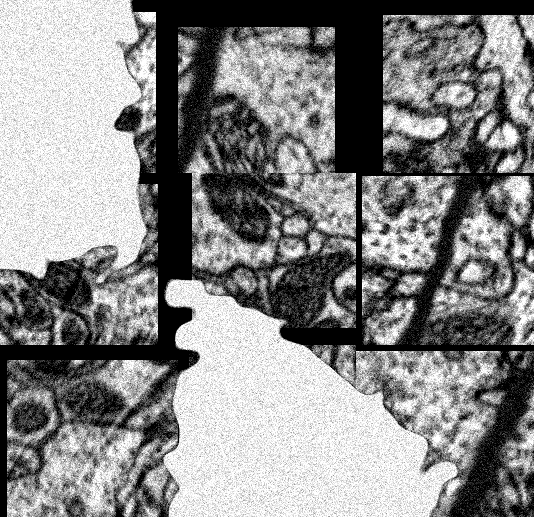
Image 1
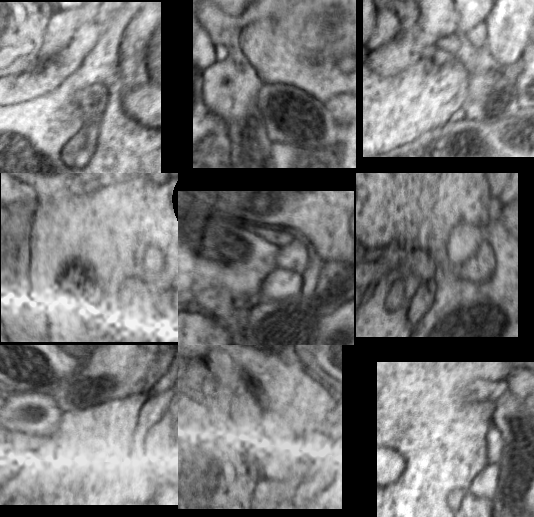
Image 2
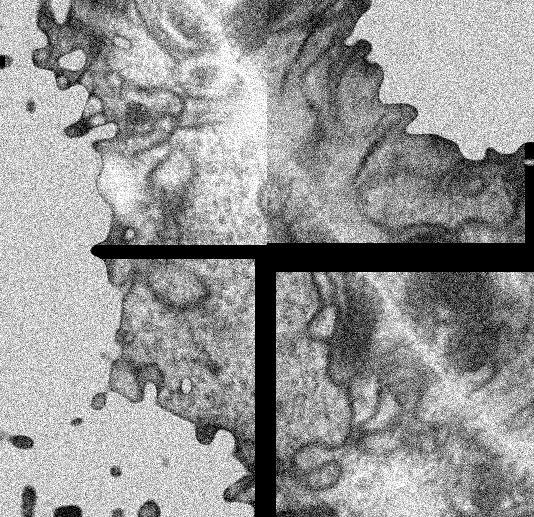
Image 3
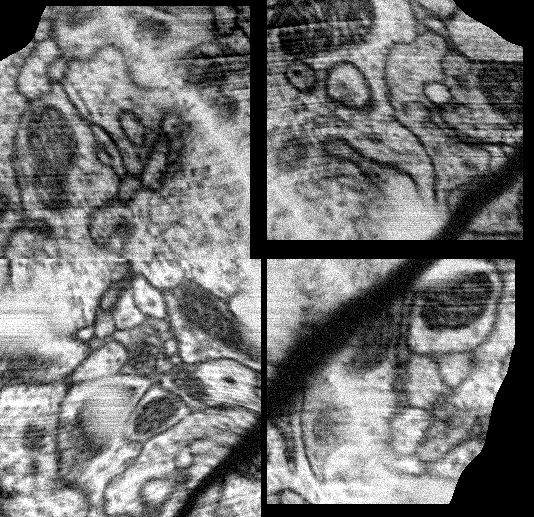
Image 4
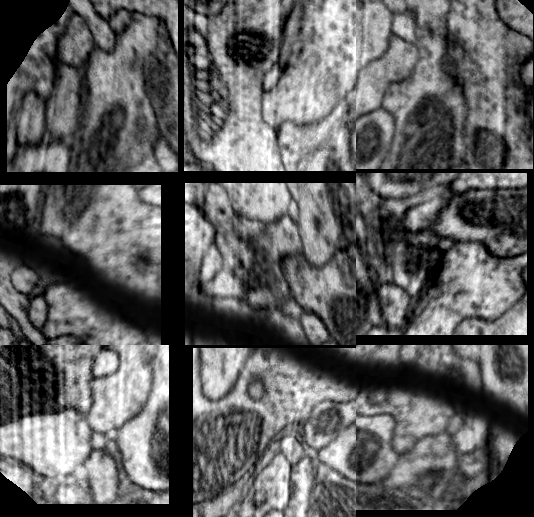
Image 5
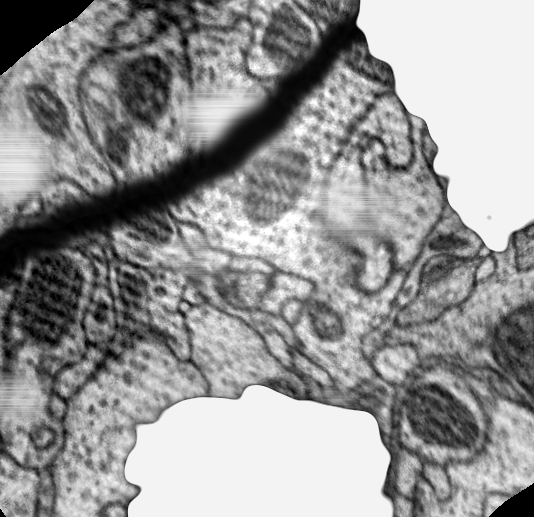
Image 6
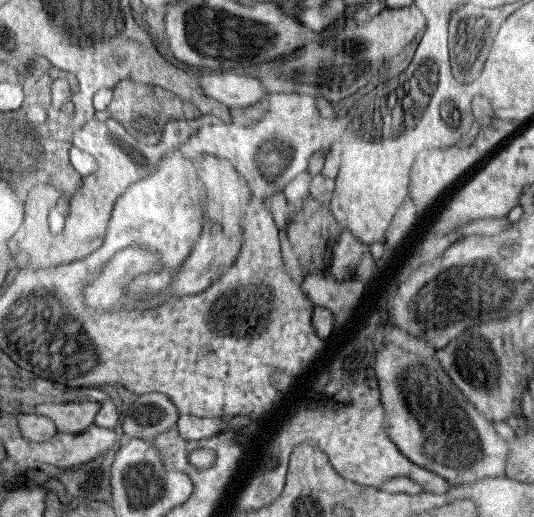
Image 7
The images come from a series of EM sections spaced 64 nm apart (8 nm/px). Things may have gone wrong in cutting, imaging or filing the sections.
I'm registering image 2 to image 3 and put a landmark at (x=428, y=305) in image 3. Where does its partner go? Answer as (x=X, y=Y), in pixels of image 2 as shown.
(x=262, y=123)

